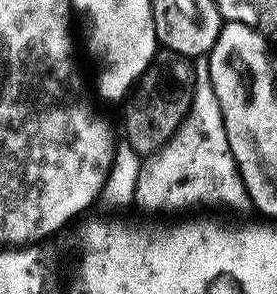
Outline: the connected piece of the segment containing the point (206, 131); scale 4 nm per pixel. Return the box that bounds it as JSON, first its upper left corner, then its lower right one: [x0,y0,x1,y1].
[134,57,248,210]

